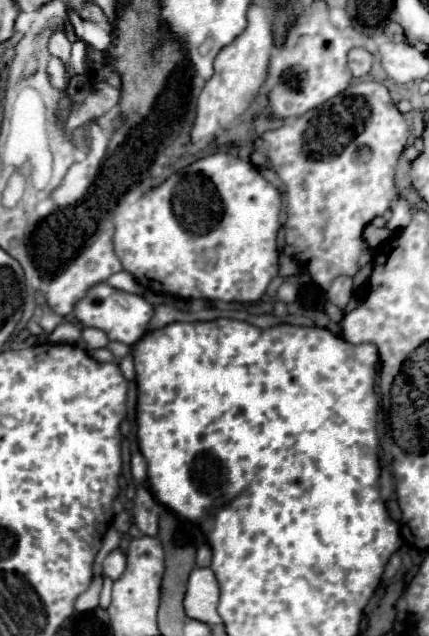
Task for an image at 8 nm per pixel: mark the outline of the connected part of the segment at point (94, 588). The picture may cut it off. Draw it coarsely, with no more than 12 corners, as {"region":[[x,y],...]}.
{"region":[[103,575],[93,577],[91,587],[77,599],[77,613],[99,605]]}

